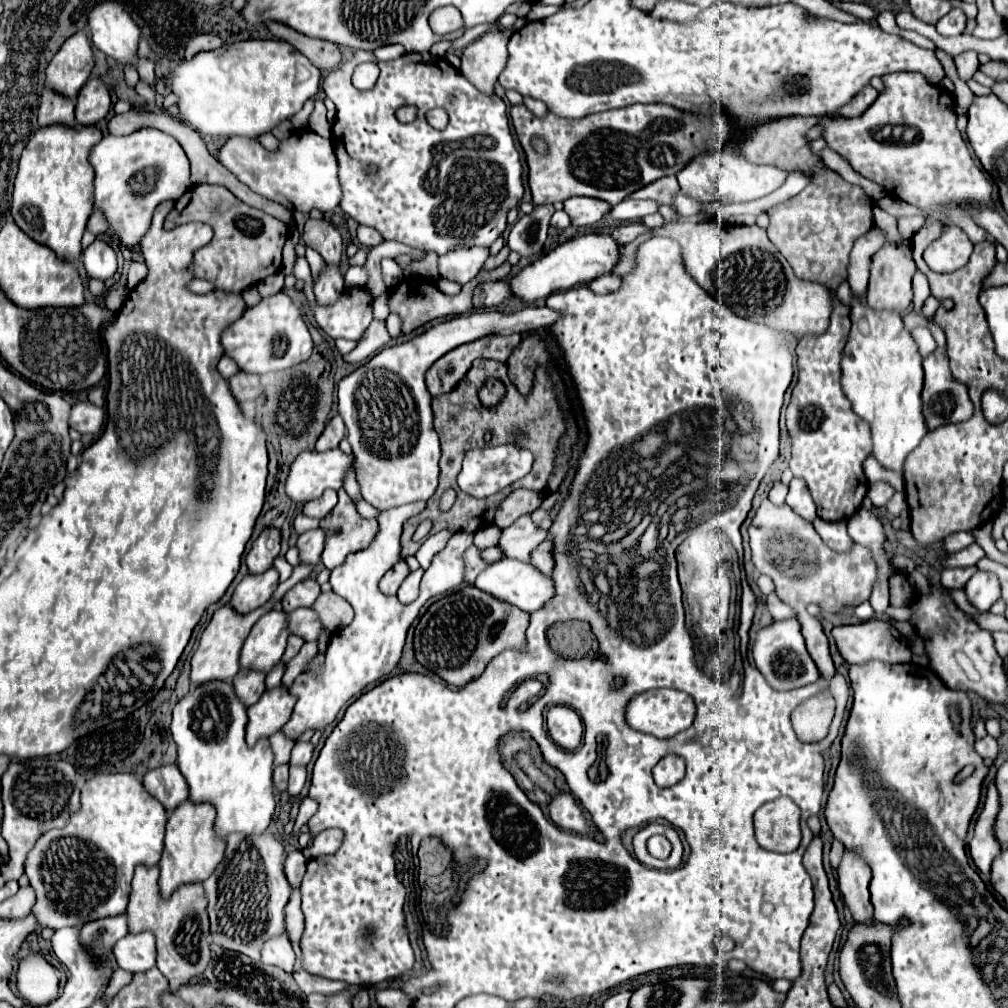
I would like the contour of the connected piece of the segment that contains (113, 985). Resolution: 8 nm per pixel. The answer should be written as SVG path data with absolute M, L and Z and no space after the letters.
M116 968L114 974L112 974L110 984L106 986L106 992L104 992L106 998L104 998L104 1000L110 1002L110 998L112 998L112 996L122 988L122 986L126 986L130 980L132 980L132 974L130 974L130 972L126 972L126 970L122 970L122 968Z

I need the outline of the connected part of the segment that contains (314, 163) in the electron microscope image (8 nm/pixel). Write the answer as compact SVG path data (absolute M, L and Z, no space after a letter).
M310 130L294 132L288 140L280 142L278 152L266 150L260 142L242 140L240 136L234 136L218 150L216 160L226 166L250 190L286 206L288 210L310 212L312 208L318 208L326 214L336 210L342 200L334 144L332 140L322 138Z

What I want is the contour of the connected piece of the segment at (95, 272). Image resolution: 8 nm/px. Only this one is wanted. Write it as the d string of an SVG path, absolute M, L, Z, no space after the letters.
M94 240L86 250L84 250L84 266L90 278L98 280L108 280L116 274L118 264L116 264L116 254L114 250L104 242L104 240Z

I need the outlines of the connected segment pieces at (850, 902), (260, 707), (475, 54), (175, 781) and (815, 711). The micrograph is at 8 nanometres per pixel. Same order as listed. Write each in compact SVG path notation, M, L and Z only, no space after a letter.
M846 850L838 866L838 886L854 920L860 922L872 920L872 904L868 892L870 878L872 870L866 864L866 860L858 852Z
M284 686L266 690L260 700L248 708L246 742L254 746L258 738L278 732L290 720L294 704L296 696L292 696Z
M498 30L486 32L482 38L474 40L470 46L462 50L462 76L476 86L486 96L494 94L494 84L498 82L500 72L506 66L508 38L504 38Z
M166 764L160 768L150 770L144 780L146 790L164 804L168 812L172 812L178 804L182 804L188 798L188 784L182 776L178 764Z
M822 692L802 702L792 712L792 724L802 742L818 742L826 738L832 716L834 716L834 700L828 692Z

